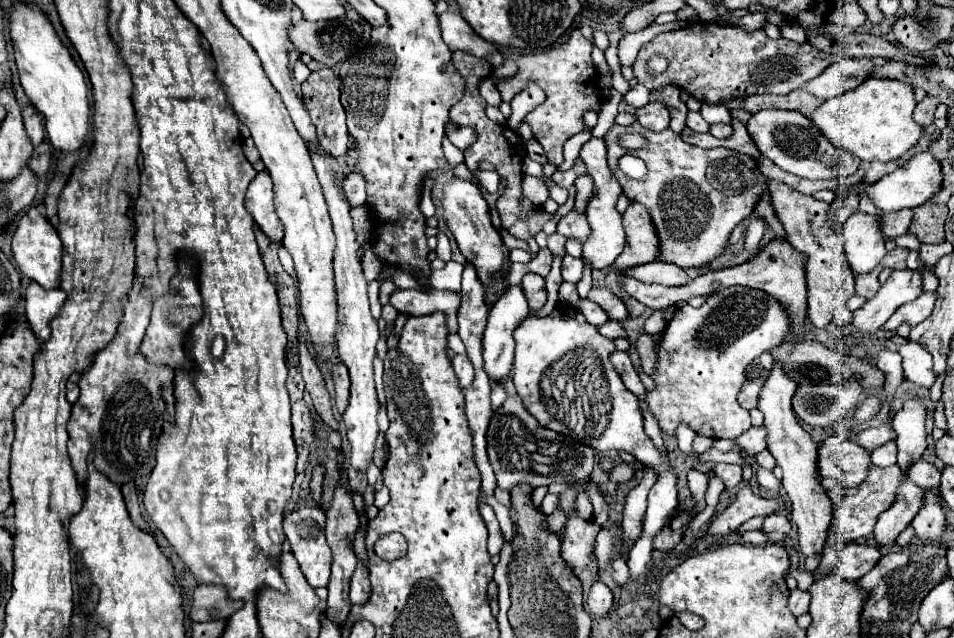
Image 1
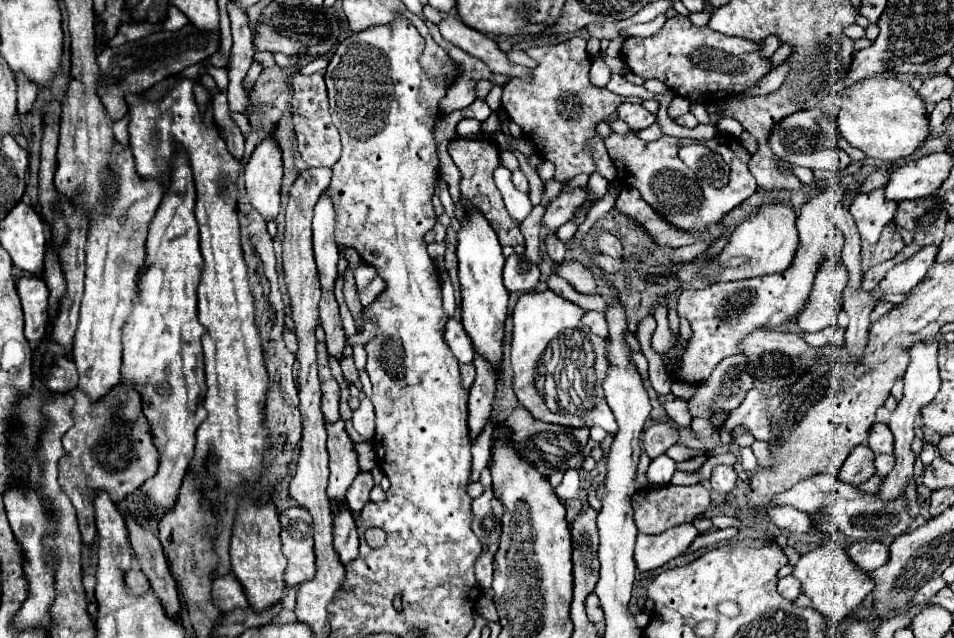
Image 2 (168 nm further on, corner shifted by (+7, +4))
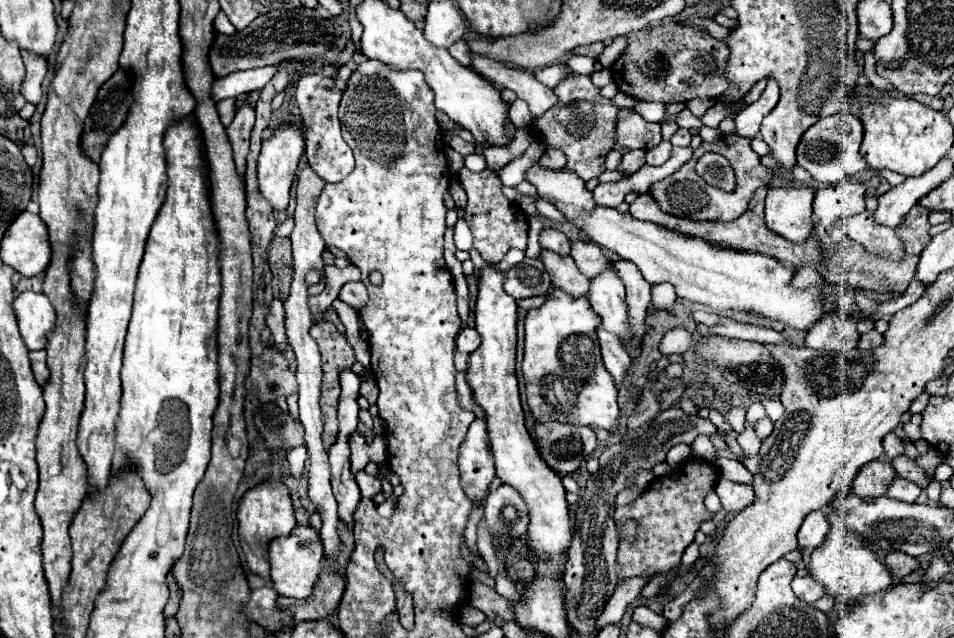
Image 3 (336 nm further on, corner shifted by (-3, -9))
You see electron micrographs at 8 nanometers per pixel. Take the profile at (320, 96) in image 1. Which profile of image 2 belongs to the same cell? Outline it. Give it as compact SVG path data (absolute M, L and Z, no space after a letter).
M296 73L292 77L294 97L292 97L292 119L294 119L294 131L298 139L298 153L310 167L332 167L342 153L340 147L340 133L334 127L328 111L328 95L324 85L322 73L302 75Z

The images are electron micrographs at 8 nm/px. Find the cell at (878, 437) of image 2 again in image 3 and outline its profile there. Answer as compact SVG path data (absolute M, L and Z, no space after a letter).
M906 454L896 456L894 460L890 460L890 464L892 464L892 468L896 468L898 476L916 482L920 488L926 488L926 486L928 486L930 480L924 476L924 472L922 472L922 470L920 470L920 468L906 456Z

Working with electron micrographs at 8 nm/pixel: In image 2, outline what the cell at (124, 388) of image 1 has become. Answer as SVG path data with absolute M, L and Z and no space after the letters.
M116 385L98 403L90 403L86 393L82 393L80 389L76 389L74 399L74 427L62 439L68 455L58 463L58 483L76 509L82 543L92 545L96 537L96 493L106 491L114 503L120 503L156 473L158 453L140 407L140 395L136 395L132 385Z

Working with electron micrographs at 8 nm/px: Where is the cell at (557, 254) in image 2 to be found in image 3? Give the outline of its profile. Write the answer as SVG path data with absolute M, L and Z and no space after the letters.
M546 228L546 230L540 232L540 246L556 252L558 256L570 256L568 238L562 232L554 230L554 228Z

